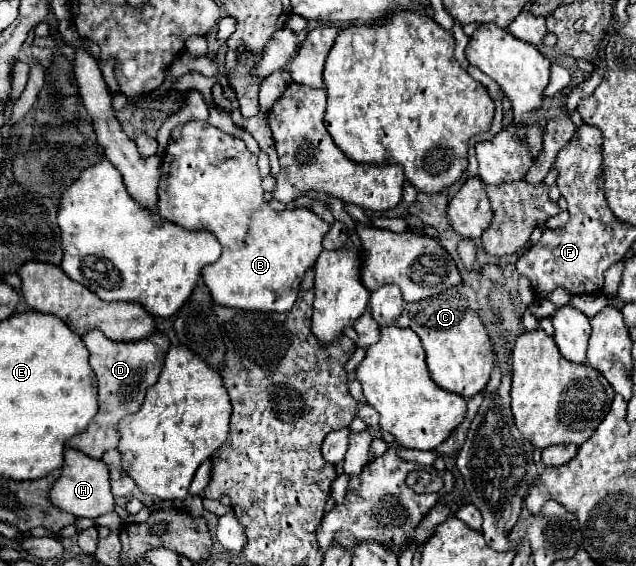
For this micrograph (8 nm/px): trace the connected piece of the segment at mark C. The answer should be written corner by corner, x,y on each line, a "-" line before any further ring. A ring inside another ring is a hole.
459,283
439,295
409,303
407,313
411,317
411,329
419,335
425,347
431,379
439,387
467,399
477,395
487,385
491,371
499,365
499,359
487,325
479,317
475,289
467,283

